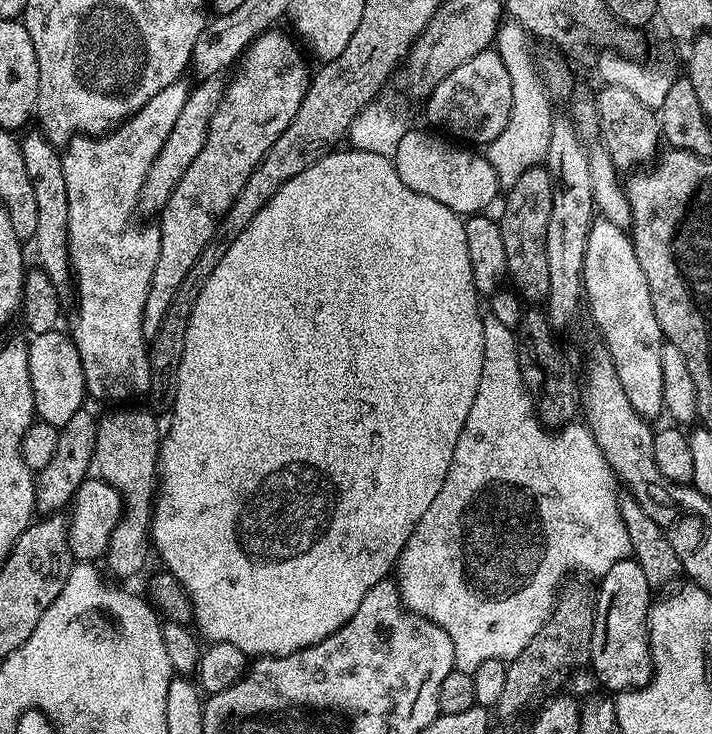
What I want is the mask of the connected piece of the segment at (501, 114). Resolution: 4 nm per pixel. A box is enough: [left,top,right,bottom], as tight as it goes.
[427,50,511,146]

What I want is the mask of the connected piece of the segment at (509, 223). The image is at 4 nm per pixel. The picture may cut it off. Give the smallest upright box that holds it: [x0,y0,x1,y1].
[498,166,553,302]

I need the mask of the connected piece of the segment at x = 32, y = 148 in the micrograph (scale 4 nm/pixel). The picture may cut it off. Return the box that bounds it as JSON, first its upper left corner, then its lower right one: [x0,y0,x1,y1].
[21,129,69,278]

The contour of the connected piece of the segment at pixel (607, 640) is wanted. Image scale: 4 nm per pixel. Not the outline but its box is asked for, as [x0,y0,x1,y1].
[586,558,652,694]

